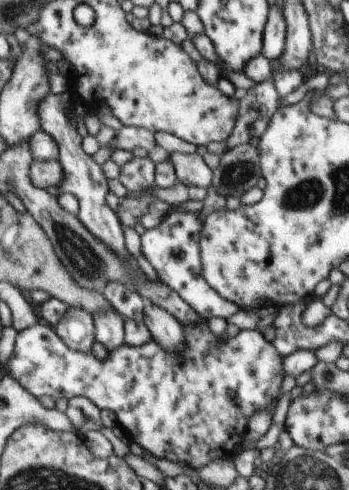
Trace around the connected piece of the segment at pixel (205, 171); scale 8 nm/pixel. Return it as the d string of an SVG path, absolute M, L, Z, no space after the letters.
M174 152L170 158L176 167L179 180L184 184L206 188L213 185L215 170L206 162L205 155Z

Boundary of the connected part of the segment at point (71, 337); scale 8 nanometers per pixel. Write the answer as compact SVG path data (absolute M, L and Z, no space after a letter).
M72 306L65 313L65 318L62 318L58 330L70 348L80 350L80 352L93 352L95 350L98 341L97 326L95 315L90 314L88 310Z

